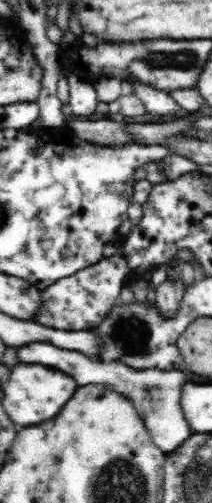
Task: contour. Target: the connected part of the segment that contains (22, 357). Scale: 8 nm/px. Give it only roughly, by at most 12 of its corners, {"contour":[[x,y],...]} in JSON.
{"contour":[[45,342],[20,362],[54,366],[80,386],[106,384],[134,403],[156,446],[190,436],[179,370],[134,370]]}

